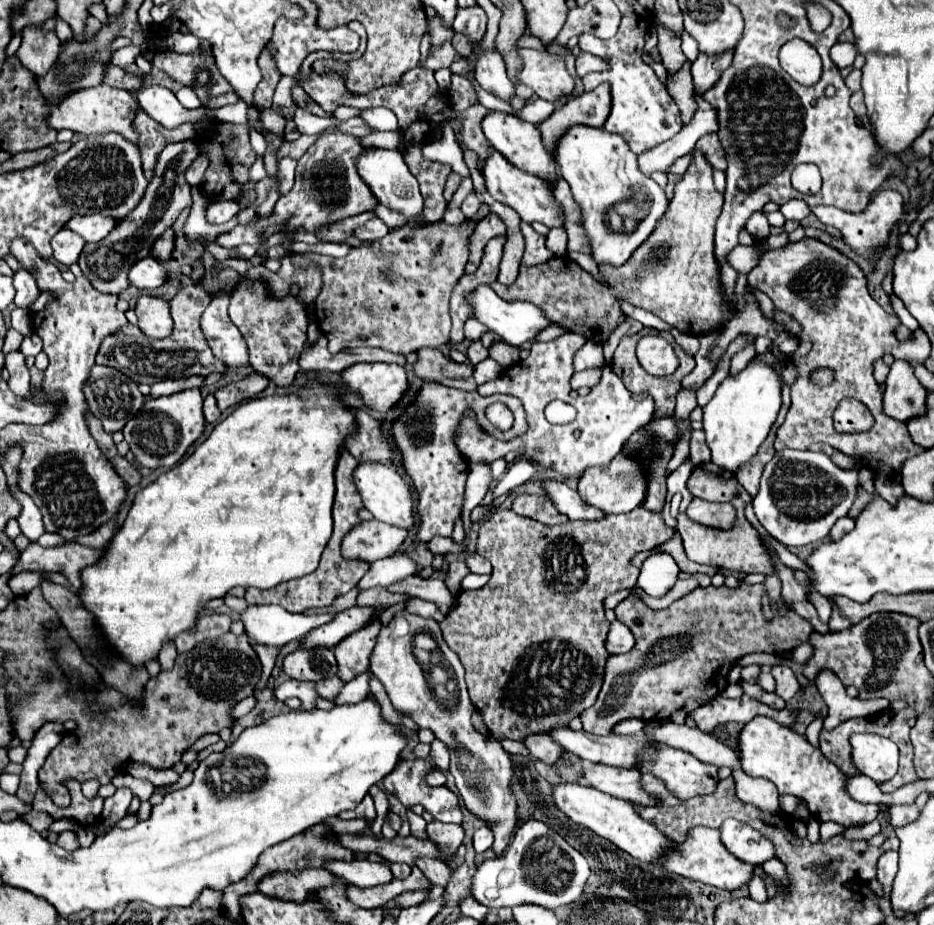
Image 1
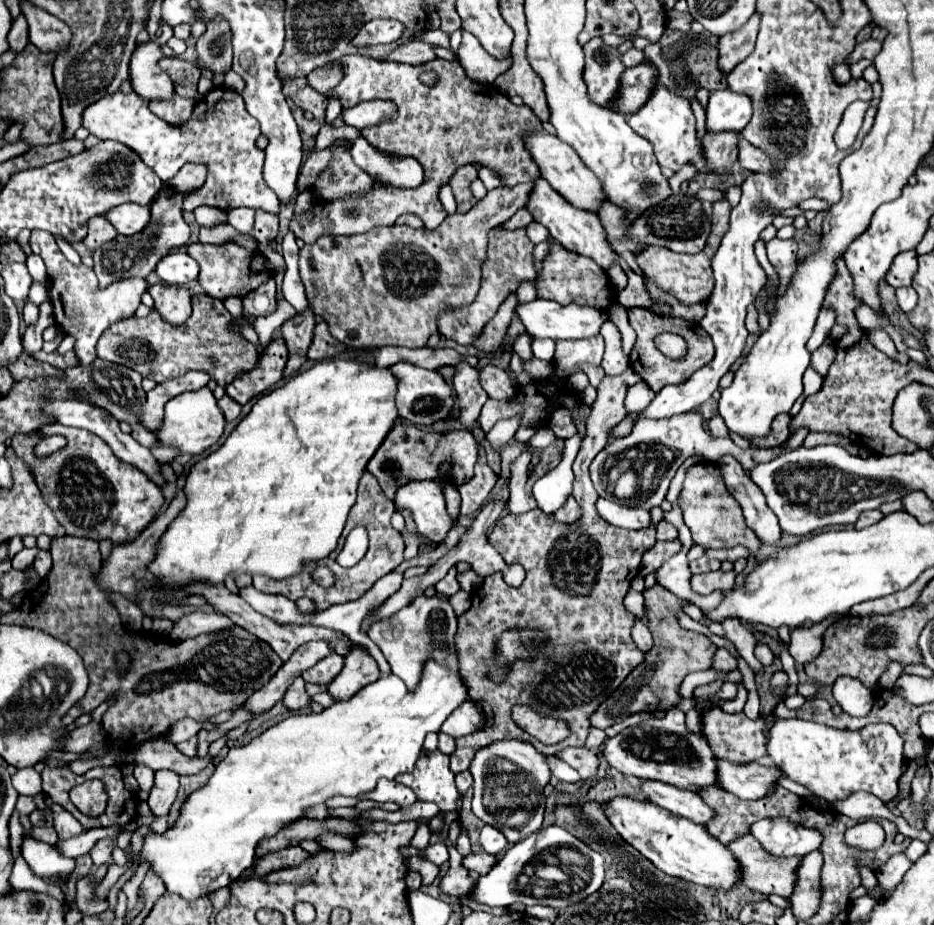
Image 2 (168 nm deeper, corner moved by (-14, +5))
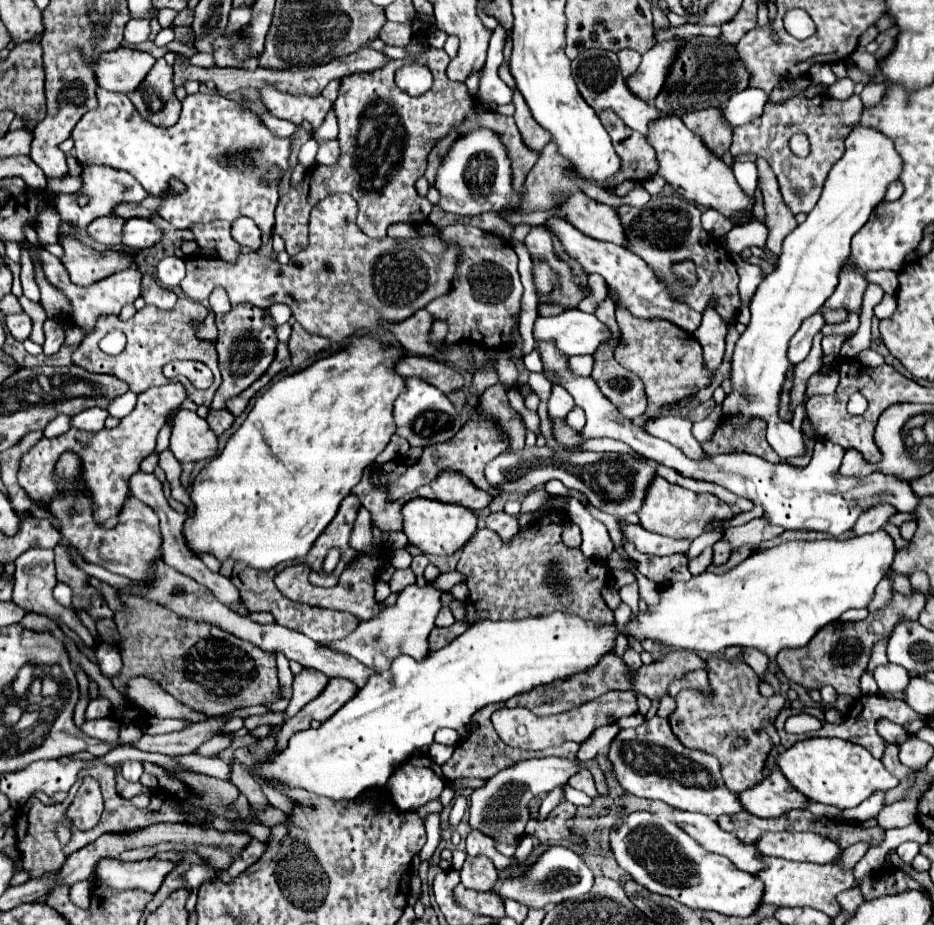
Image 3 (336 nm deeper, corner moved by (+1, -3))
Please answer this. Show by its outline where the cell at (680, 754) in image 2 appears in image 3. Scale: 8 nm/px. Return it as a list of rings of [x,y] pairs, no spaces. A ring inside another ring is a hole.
[[[652,717],[638,729],[622,729],[610,743],[608,761],[612,763],[612,771],[622,789],[636,797],[658,799],[670,807],[710,817],[736,815],[742,811],[738,795],[730,793],[724,781],[720,781],[716,757],[692,749],[686,751],[686,747],[670,731],[668,719]]]

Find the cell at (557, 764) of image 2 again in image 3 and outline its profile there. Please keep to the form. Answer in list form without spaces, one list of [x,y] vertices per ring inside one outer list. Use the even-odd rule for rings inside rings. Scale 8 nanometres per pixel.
[[[568,783],[562,787],[562,793],[564,793],[564,797],[566,797],[570,803],[574,803],[574,805],[590,805],[590,797],[588,797],[586,793],[580,793],[580,791],[572,789]]]

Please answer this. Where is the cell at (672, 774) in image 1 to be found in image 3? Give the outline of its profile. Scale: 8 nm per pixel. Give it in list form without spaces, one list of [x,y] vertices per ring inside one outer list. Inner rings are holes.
[[[774,769],[754,787],[742,791],[738,799],[740,805],[756,817],[778,817],[788,809],[802,809],[806,803],[806,797],[796,793],[796,789],[788,785],[786,777],[778,769]]]

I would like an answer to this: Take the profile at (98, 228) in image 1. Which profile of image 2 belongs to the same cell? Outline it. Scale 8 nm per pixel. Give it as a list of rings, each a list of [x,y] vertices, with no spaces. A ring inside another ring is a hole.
[[[123,203],[107,213],[109,221],[121,235],[135,235],[141,233],[147,227],[147,221],[151,219],[149,205],[135,205],[135,203]]]

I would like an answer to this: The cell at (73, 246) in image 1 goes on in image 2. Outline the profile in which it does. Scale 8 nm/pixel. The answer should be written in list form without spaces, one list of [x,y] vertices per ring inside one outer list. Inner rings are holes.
[[[97,215],[89,221],[89,233],[87,237],[83,239],[83,243],[89,247],[89,249],[97,249],[99,245],[111,241],[117,237],[117,229],[107,221],[105,215]]]

